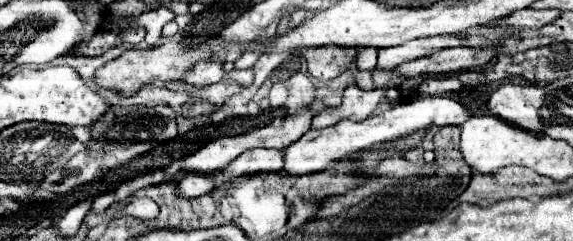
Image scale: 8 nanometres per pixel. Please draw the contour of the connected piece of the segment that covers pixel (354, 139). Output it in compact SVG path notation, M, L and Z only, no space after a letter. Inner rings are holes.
M417 97L411 103L401 103L401 105L393 105L389 111L377 115L377 117L367 117L363 121L341 121L333 127L327 129L311 129L307 131L297 143L293 143L291 147L285 149L285 169L283 173L287 175L307 175L307 173L315 173L315 171L323 171L327 167L331 167L333 161L345 159L349 155L353 155L355 151L363 151L369 149L373 145L391 141L391 139L399 139L403 135L415 133L419 129L427 129L427 131L435 131L443 125L461 125L467 119L465 115L465 107L451 99L451 97Z

